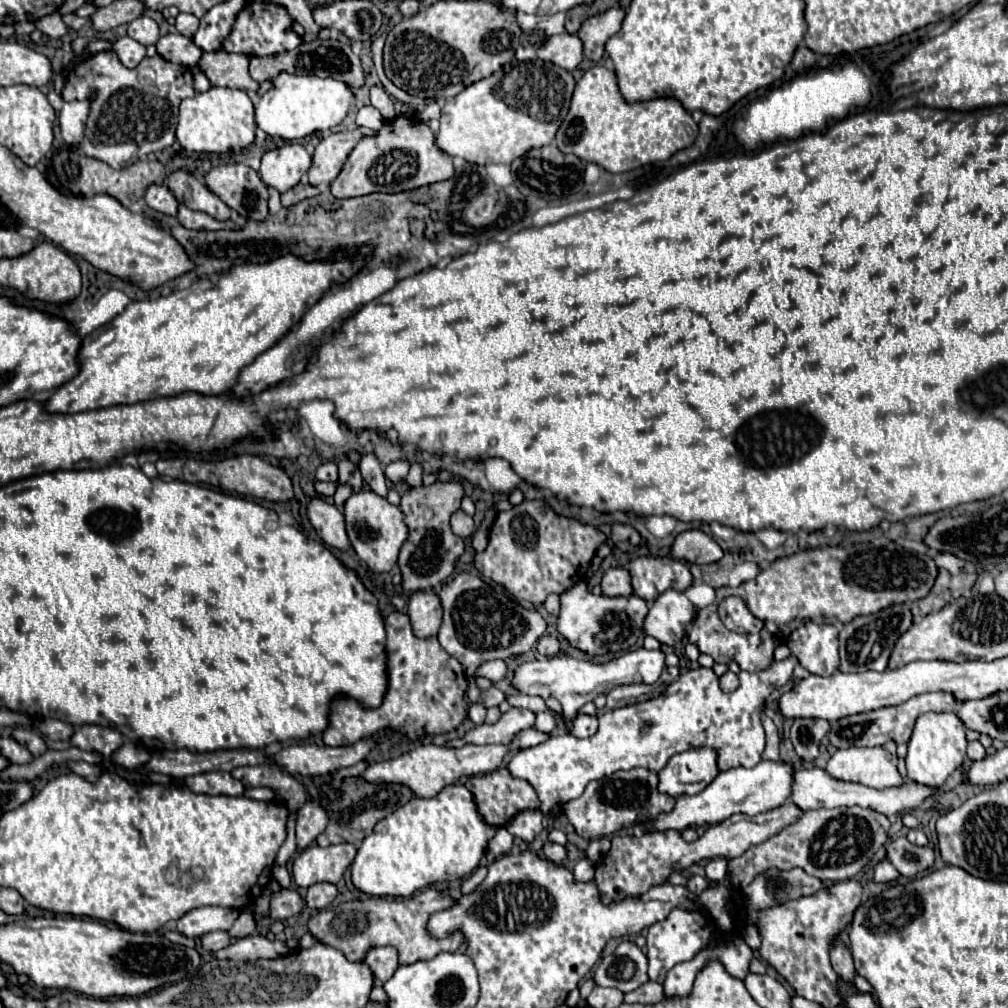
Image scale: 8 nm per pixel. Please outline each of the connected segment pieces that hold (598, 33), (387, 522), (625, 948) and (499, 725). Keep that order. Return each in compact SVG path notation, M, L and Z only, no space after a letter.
M610 8L604 14L588 18L582 24L582 28L578 30L578 38L582 40L584 56L590 58L592 62L600 62L606 40L620 30L622 20L624 20L624 10L620 10L620 8Z
M366 490L366 492L356 492L346 500L344 516L346 516L346 532L350 538L350 544L360 556L360 560L372 572L390 572L396 566L400 546L408 536L402 510L390 504L386 498L380 498L372 490Z
M624 940L596 966L594 980L598 986L614 986L622 992L632 992L650 980L646 970L648 960L644 952L634 942Z
M510 708L502 714L496 724L482 724L472 728L464 738L446 742L446 746L462 746L464 742L472 744L510 744L512 738L534 724L534 712L526 708Z

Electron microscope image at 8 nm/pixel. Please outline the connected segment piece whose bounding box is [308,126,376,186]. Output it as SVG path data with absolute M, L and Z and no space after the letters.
M358 126L356 130L336 132L336 134L330 134L328 138L322 138L314 150L314 160L308 170L308 180L312 182L312 186L320 186L322 182L330 184L340 174L356 142L362 140L364 136L376 136L376 132L370 128Z

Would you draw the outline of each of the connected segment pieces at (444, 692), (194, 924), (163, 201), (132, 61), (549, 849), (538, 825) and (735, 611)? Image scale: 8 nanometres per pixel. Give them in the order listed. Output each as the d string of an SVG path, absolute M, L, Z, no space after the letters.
M392 612L384 618L386 628L386 674L388 688L378 708L366 708L350 696L336 696L330 702L328 728L322 732L326 746L348 746L382 728L392 728L412 740L426 734L446 734L466 720L468 706L462 696L466 676L462 666L444 652L438 638L416 638L406 614Z
M204 906L190 910L178 920L176 930L188 938L200 938L208 932L216 930L230 930L234 920L238 916L238 910L232 908L218 908L218 906Z
M152 184L148 186L146 194L144 194L144 202L160 212L160 214L168 214L168 216L176 216L178 212L178 200L172 194L172 190L166 184Z
M130 36L118 38L118 40L112 44L112 50L118 54L120 62L122 62L124 66L128 66L128 68L138 66L140 60L146 56L146 48L144 48L140 42L132 40Z
M544 842L544 856L548 858L548 860L552 860L552 862L562 862L566 856L568 856L568 850L566 850L566 846L562 846L562 844L554 844L554 842Z
M522 810L510 818L504 826L510 834L520 836L526 844L530 844L536 836L536 830L542 830L542 812L540 810Z
M728 596L720 602L720 618L726 624L726 628L738 633L759 633L763 627L763 621L754 617L744 600L740 596Z

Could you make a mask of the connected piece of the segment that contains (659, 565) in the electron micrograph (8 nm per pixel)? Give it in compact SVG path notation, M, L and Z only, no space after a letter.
M636 558L624 568L632 574L634 594L646 602L654 602L668 588L684 592L692 584L688 564L672 558Z

